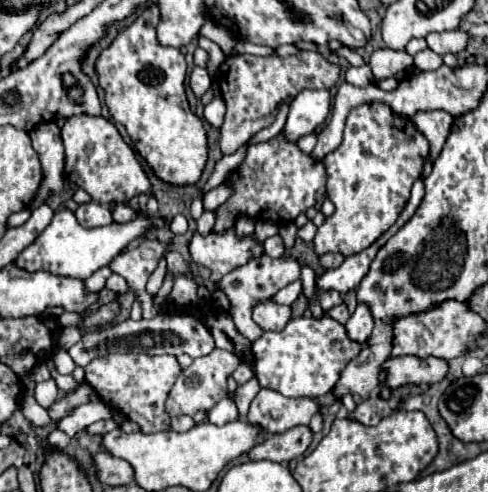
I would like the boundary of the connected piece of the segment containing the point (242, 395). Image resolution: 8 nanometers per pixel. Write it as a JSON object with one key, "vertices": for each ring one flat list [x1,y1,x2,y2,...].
{"vertices":[[253,369,253,377,251,377,247,383,239,385,237,391,235,391,235,395,233,395,233,401,235,401,237,407,239,407,239,417,241,417,241,419,247,417,249,403,253,401,253,397,257,395,259,389,261,389,261,385,259,385,259,381,255,379,255,369]]}

